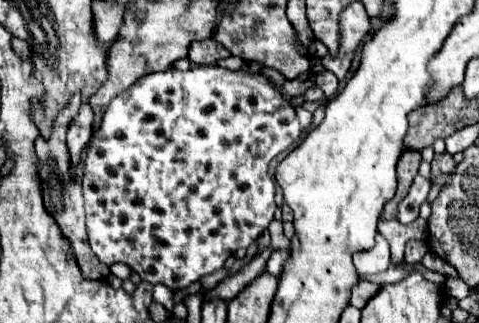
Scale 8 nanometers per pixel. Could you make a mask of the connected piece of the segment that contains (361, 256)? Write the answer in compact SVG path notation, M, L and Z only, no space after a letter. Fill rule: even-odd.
M377 235L373 249L355 251L353 263L355 263L355 269L361 275L375 275L375 273L385 271L391 265L391 259L389 259L389 243L385 241L385 237L383 235Z

